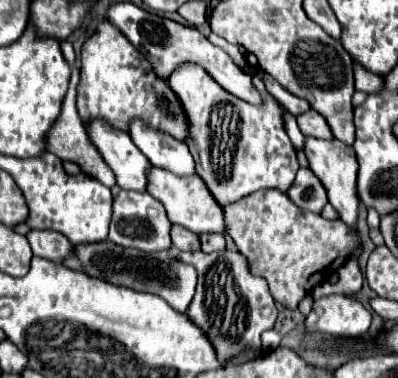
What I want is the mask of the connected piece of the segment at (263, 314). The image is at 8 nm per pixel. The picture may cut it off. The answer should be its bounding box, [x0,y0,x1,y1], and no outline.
[177,252,277,362]

